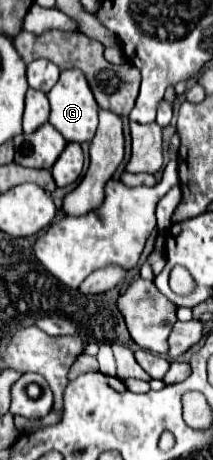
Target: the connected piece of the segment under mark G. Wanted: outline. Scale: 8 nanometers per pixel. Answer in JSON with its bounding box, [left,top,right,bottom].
[48,70,98,142]

